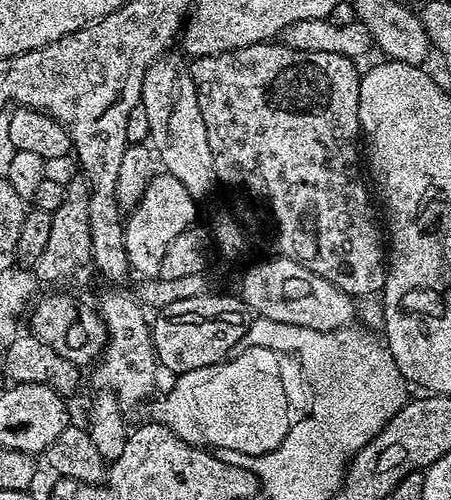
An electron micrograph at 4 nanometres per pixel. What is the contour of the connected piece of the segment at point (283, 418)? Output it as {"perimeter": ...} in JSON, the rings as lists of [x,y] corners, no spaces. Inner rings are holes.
{"perimeter":[[[247,346],[224,362],[176,375],[173,387],[164,395],[159,418],[175,436],[193,446],[269,454],[285,442],[291,425],[285,381],[278,351],[269,346]]]}

